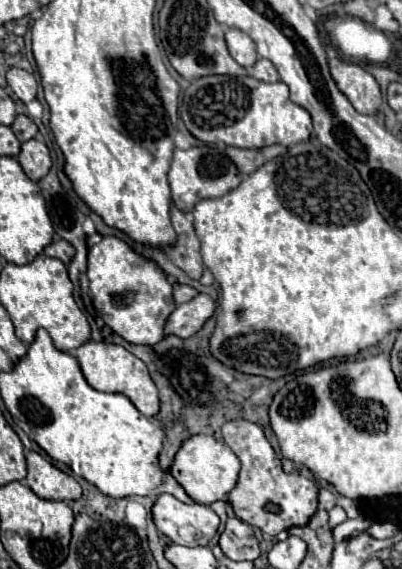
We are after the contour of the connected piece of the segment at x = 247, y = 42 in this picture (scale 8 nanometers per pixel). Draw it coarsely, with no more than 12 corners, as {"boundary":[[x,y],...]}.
{"boundary":[[236,27],[226,29],[226,45],[242,67],[256,63],[256,45]]}

